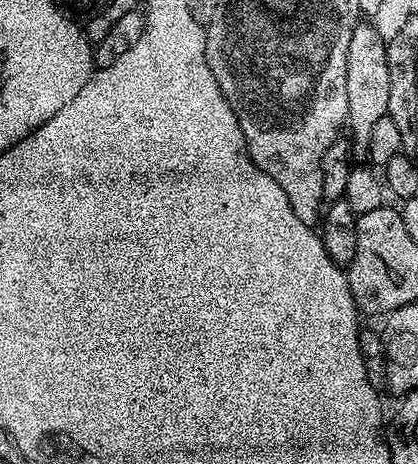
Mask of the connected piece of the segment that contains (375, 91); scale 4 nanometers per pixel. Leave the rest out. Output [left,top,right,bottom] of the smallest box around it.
[347,20,391,160]

